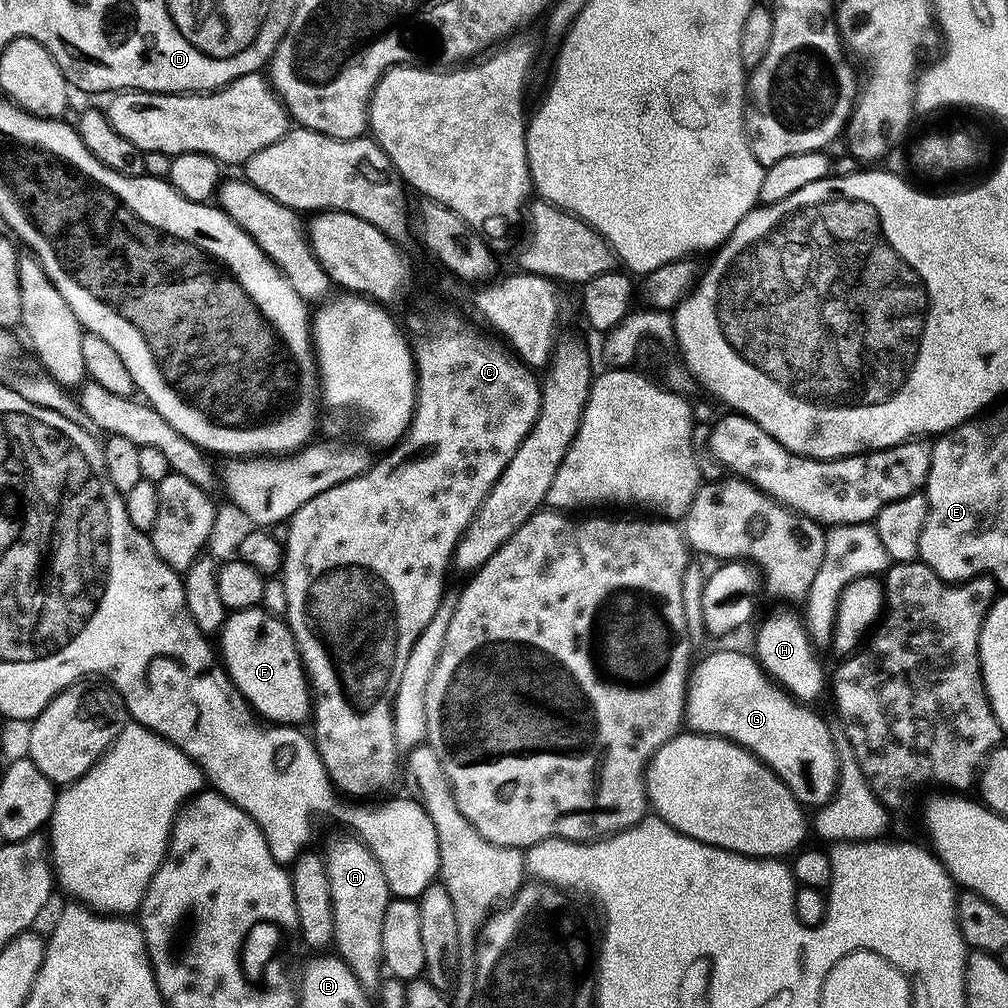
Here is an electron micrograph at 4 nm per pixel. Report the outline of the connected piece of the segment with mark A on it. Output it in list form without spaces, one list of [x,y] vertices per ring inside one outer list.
[[[344,834],[326,851],[326,863],[330,874],[330,894],[334,902],[334,928],[336,930],[335,951],[340,959],[350,966],[354,978],[369,994],[380,991],[386,976],[384,951],[382,950],[382,929],[386,923],[386,910],[392,905],[392,888],[386,874],[374,858],[364,841],[352,834]]]

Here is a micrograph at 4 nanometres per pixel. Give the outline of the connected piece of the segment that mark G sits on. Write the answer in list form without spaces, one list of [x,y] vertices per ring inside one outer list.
[[[716,652],[713,656],[706,657],[701,664],[699,661],[699,663],[693,667],[688,682],[688,696],[684,706],[687,727],[691,729],[693,733],[702,736],[716,736],[720,740],[728,740],[730,743],[736,744],[740,748],[745,748],[748,752],[753,752],[754,755],[795,794],[796,799],[800,801],[805,809],[811,810],[812,808],[812,810],[819,810],[831,803],[839,788],[840,764],[838,750],[835,748],[837,733],[834,729],[832,730],[831,726],[828,725],[818,713],[812,712],[816,710],[813,710],[809,705],[789,696],[788,693],[761,668],[758,660],[754,659],[751,655],[748,656],[743,656],[740,652]]]

